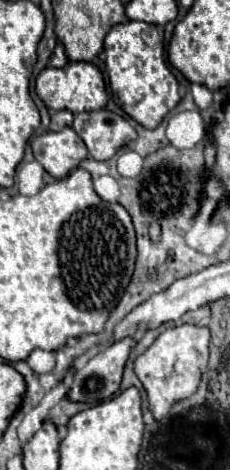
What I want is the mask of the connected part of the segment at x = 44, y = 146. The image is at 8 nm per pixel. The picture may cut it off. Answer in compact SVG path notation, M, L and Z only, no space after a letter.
M65 127L57 133L47 131L35 137L31 149L35 161L39 161L43 169L55 179L67 177L69 171L73 171L87 157L85 143L71 127Z

